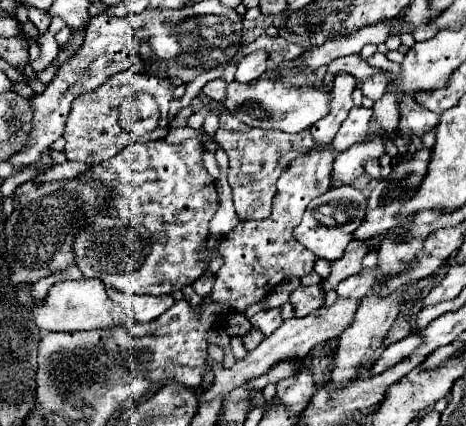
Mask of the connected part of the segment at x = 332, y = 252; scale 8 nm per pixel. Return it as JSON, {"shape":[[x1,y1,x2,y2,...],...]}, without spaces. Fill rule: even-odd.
{"shape":[[332,187,308,203,302,223,294,229,294,239,314,255,334,261,336,257,342,257,346,245,352,239,352,231,356,229,356,225,360,225,364,217,364,205,366,197,362,191,354,187]]}

